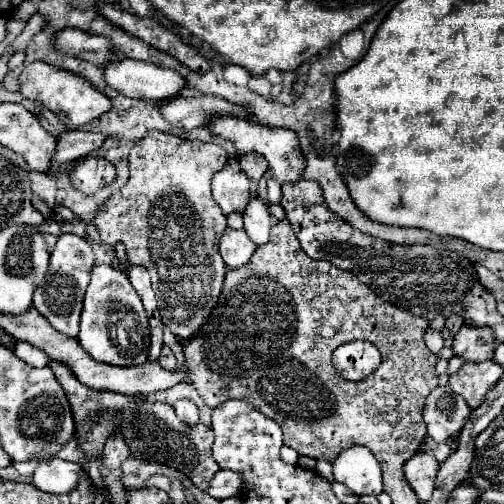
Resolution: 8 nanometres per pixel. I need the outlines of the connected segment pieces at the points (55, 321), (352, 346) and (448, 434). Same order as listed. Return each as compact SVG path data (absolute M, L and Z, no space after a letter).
M62 234L50 256L50 268L46 280L34 292L34 308L62 334L74 338L78 334L78 322L82 312L82 298L88 286L88 274L94 266L90 244L74 234Z
M346 342L334 350L334 366L348 380L360 380L372 374L380 364L380 352L372 342Z
M438 386L430 392L424 404L424 422L428 426L428 436L434 442L446 442L456 436L470 418L470 408L466 400L452 392L452 388Z

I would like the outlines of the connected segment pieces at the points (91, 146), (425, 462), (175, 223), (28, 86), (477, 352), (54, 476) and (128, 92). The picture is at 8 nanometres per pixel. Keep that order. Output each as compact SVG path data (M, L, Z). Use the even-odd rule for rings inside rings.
M66 130L64 134L58 136L56 142L56 152L54 152L54 160L50 164L52 172L46 172L48 176L56 176L56 170L76 158L82 158L86 154L90 154L92 150L98 150L106 140L106 134L100 132L82 132L82 130Z
M418 452L406 462L406 480L420 501L428 502L432 498L438 468L438 460L428 452Z
M152 130L140 138L130 150L130 180L118 192L114 192L94 212L92 224L98 230L102 242L114 246L124 244L130 266L144 266L150 272L152 288L156 292L158 310L162 322L178 336L190 338L208 318L208 312L216 304L224 284L226 264L218 252L218 242L226 230L226 214L216 206L212 198L210 180L224 168L228 154L218 144L206 144L200 140L184 140L168 132Z
M46 62L28 64L20 74L20 86L22 86L20 94L54 110L58 114L58 118L62 120L62 124L68 128L86 126L92 120L98 120L102 114L106 114L112 108L112 102L106 98L106 94L98 92L86 78L82 78L70 70L50 66Z
M464 324L454 336L454 354L466 362L484 362L494 356L498 340L490 326L468 326Z
M60 458L42 460L32 474L32 484L48 494L66 494L76 488L80 470L80 464L66 462Z
M130 58L104 66L104 80L128 98L154 102L178 98L188 84L186 78L176 70Z

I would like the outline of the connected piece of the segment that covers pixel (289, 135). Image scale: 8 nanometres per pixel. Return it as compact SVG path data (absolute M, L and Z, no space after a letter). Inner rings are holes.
M220 118L220 120L212 122L208 128L216 136L222 136L222 138L234 142L240 154L246 154L246 152L262 154L268 160L270 170L272 170L272 176L276 180L280 180L280 182L298 182L300 180L300 176L304 172L304 162L306 160L304 160L304 154L300 150L300 142L298 142L298 136L294 134L294 130L260 126L260 124L242 120L242 118Z

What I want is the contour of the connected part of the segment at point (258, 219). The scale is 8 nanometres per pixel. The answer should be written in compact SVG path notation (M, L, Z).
M250 198L246 210L244 210L244 230L260 246L262 242L268 242L268 234L272 228L272 216L268 212L268 206L260 198Z

